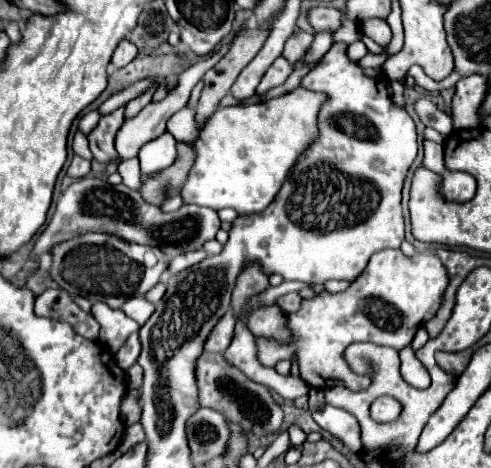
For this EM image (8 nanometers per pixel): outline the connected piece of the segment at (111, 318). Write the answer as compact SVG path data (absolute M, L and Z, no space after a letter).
M95 302L91 308L91 314L101 324L99 344L113 354L117 354L117 350L125 344L129 334L139 332L137 322L131 320L129 316L125 316L123 310L115 310L115 308L109 308L107 304Z

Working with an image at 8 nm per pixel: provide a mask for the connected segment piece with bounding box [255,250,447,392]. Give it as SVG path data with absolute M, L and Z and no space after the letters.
M381 250L371 256L367 268L345 292L319 292L315 298L301 300L297 312L283 312L291 340L281 342L277 338L255 338L257 360L263 366L275 366L279 360L297 354L301 380L309 386L325 388L329 380L337 380L347 390L361 392L368 388L369 378L353 374L341 352L349 342L373 342L401 350L401 346L413 340L417 328L437 312L445 286L447 270L435 254L415 254L409 258L401 250Z

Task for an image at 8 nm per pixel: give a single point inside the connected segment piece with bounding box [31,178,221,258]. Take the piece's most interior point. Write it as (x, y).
(89, 205)

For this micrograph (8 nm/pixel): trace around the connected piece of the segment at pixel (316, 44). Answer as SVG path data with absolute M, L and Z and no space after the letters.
M329 30L317 32L309 50L305 52L305 56L301 58L301 62L295 68L301 68L301 66L307 66L307 64L313 64L313 62L321 60L321 56L325 56L325 52L329 52L331 46L333 46L333 32L329 32Z

